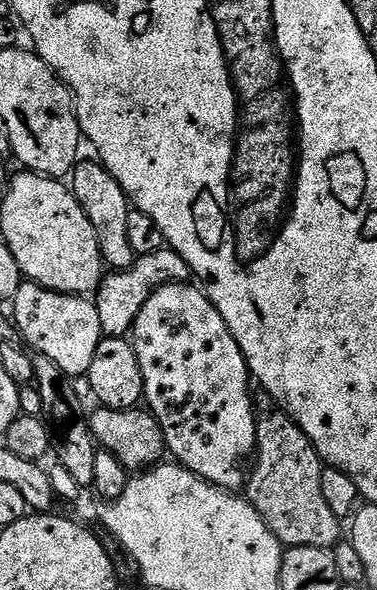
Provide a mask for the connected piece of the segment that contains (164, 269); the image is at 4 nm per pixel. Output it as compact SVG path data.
M169 249L137 256L133 265L124 271L111 270L103 278L96 292L96 306L100 313L100 329L103 336L112 339L129 336L133 332L136 317L140 317L140 309L144 309L144 301L148 301L150 292L163 287L165 283L190 283L191 279L190 266L186 264L184 257Z

